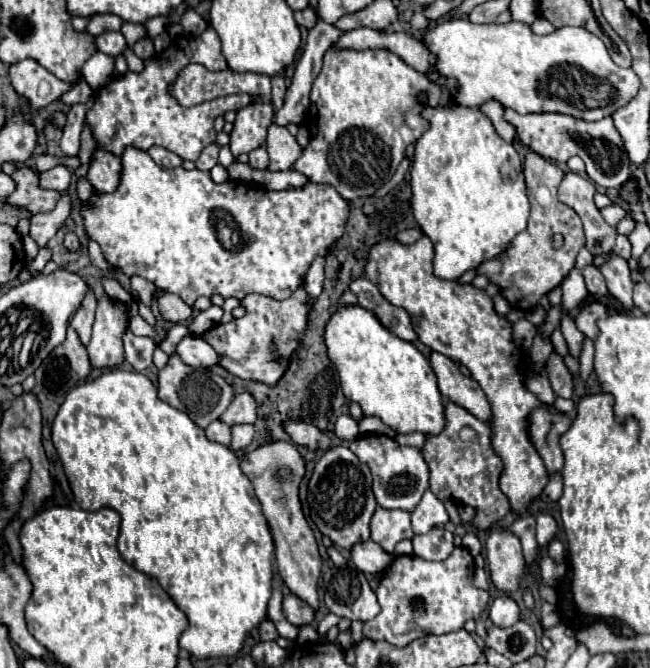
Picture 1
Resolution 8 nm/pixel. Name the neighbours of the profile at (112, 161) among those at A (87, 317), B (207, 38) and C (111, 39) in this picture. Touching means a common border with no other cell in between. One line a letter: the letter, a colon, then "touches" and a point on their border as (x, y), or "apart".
A: apart
B: touches (109, 151)
C: apart

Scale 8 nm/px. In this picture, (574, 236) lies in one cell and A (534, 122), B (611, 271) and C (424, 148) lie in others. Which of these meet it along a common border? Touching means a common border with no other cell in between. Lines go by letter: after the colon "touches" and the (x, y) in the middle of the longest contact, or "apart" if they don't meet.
A: touches (544, 156)
B: apart
C: touches (527, 221)

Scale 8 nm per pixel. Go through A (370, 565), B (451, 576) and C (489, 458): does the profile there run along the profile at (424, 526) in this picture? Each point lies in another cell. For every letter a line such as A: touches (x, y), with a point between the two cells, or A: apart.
A: apart
B: apart
C: touches (435, 494)

